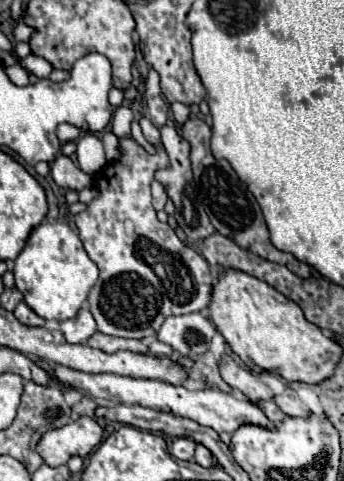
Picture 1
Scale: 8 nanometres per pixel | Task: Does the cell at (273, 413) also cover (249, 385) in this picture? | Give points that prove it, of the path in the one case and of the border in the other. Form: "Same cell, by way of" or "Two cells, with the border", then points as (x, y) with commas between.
Two cells, with the border (252, 401), (273, 399)

